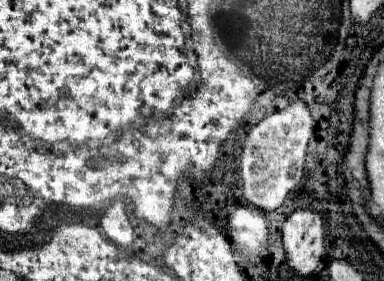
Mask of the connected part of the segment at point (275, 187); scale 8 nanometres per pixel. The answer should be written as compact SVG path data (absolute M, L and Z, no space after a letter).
M295 100L285 110L265 116L255 124L245 140L241 156L241 176L243 176L243 196L249 204L261 210L277 210L287 194L299 184L305 168L307 142L313 136L313 118L305 102Z

